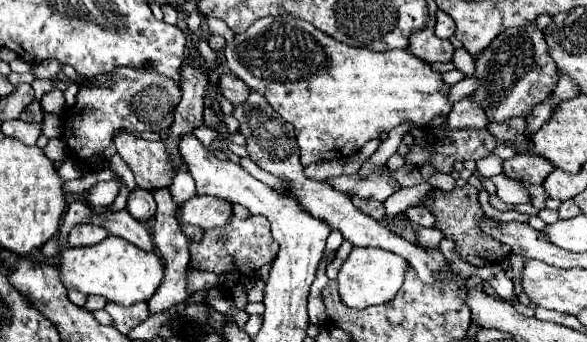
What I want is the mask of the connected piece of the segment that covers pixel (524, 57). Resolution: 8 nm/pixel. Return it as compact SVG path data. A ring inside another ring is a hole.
M536 22L508 28L504 34L506 36L496 36L476 60L476 76L482 80L482 86L474 92L474 100L482 104L488 120L494 122L504 122L512 116L528 116L538 102L550 96L552 86L558 82L556 64L548 54L548 44Z

